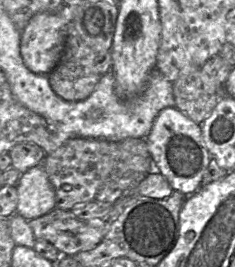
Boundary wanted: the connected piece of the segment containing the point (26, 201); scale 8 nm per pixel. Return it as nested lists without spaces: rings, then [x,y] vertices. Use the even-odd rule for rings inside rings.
[[[42,164],[22,173],[16,184],[16,213],[29,221],[55,209],[55,192]]]

